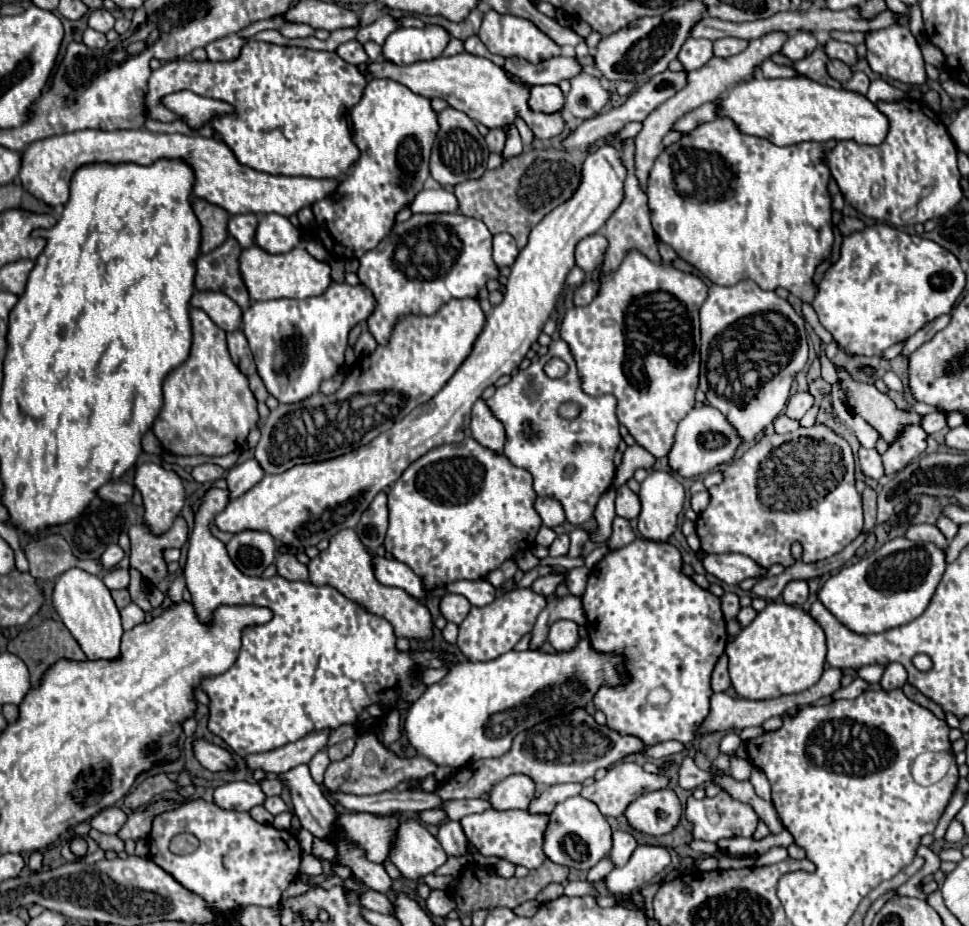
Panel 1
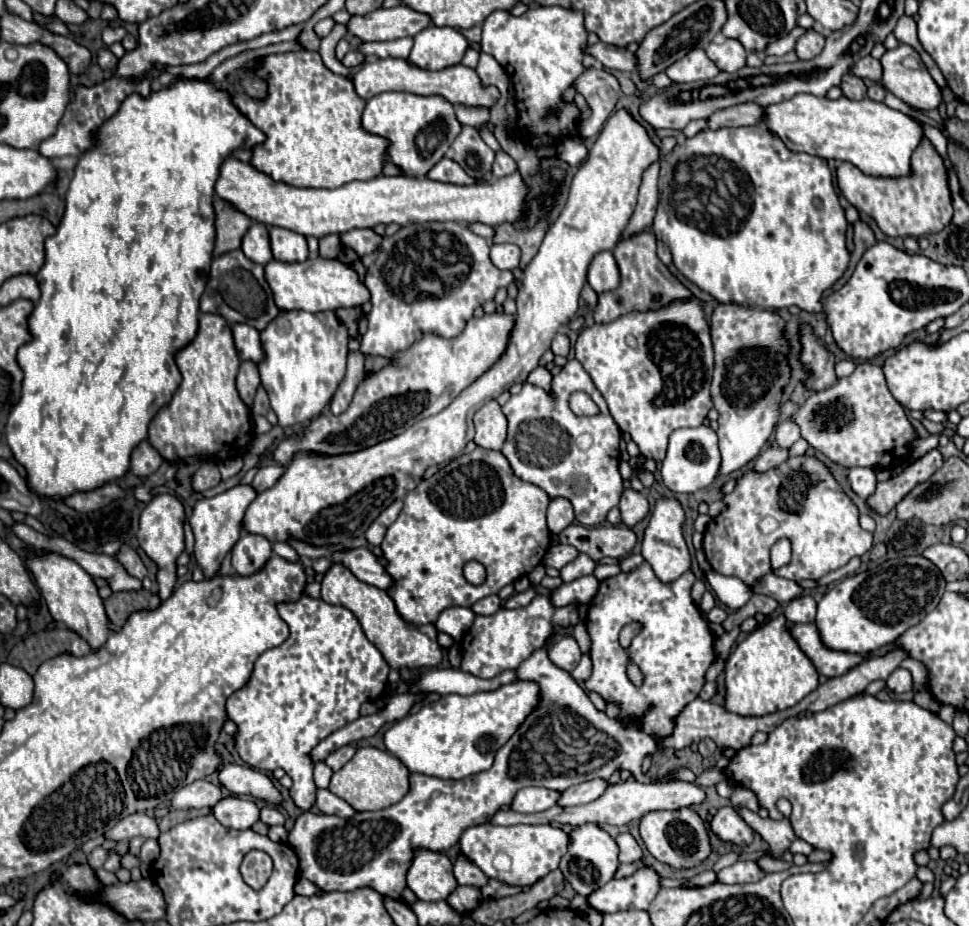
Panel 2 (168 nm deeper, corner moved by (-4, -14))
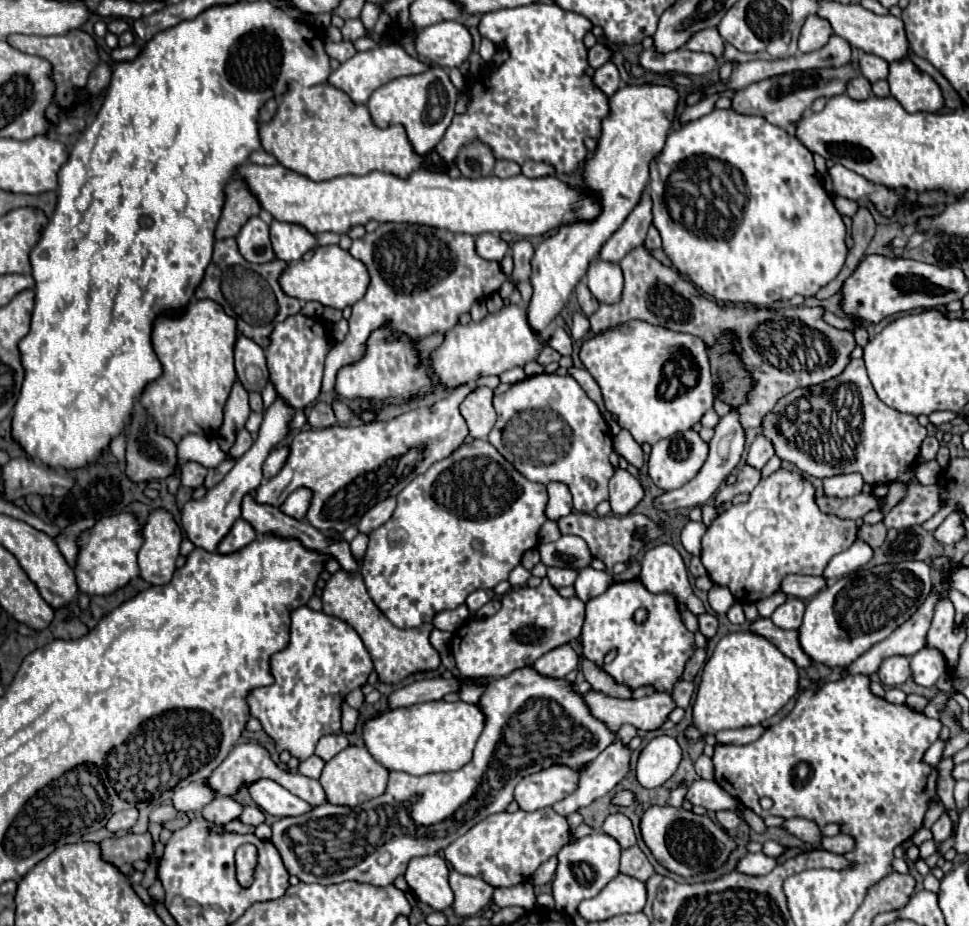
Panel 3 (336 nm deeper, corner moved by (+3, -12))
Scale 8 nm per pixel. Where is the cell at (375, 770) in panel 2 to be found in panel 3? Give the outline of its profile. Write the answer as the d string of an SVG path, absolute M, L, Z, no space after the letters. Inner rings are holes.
M350 745L344 751L340 751L336 757L332 757L322 771L320 777L320 785L326 791L326 801L332 805L348 805L348 807L356 807L364 801L370 801L374 797L380 797L382 793L386 793L386 781L388 781L388 769L384 765L380 765L366 747L356 747Z

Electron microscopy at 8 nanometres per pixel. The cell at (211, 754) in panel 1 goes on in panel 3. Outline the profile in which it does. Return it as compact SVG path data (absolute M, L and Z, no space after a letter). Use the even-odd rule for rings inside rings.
M270 779L254 781L254 785L246 785L246 789L248 789L252 801L262 811L276 815L276 817L302 815L312 809L306 801L292 795L288 789L284 789L282 785L278 785L276 781L270 781Z

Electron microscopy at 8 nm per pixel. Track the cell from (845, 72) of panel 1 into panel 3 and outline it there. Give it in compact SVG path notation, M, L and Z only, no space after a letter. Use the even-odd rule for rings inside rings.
M856 75L854 79L848 81L848 87L846 87L846 93L852 97L852 99L868 99L870 97L870 81L866 81L866 77L862 75Z

